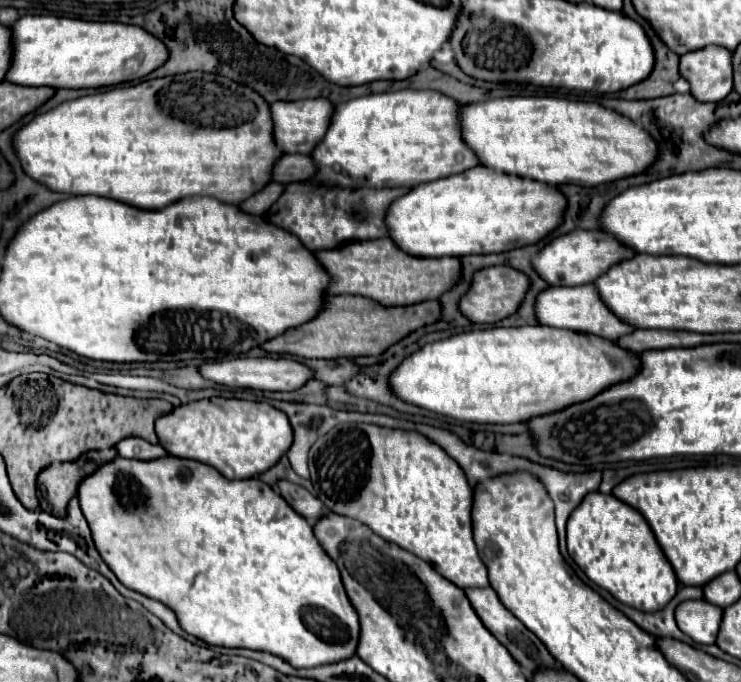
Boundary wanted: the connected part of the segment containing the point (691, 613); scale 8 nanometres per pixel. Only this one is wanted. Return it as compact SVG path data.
M687 600L677 606L675 620L693 642L715 644L723 620L723 610L719 606L707 604L707 600Z

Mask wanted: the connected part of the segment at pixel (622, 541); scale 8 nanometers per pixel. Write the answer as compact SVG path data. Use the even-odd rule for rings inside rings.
M591 492L583 498L567 522L567 550L591 582L641 612L659 612L677 594L677 576L663 556L649 524L635 508L623 504L613 494Z

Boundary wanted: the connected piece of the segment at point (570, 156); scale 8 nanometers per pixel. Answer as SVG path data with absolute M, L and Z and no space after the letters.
M537 96L493 98L485 102L463 104L459 108L457 120L463 142L475 152L481 166L529 180L539 180L545 184L595 186L619 180L623 176L639 174L657 158L657 148L651 142L651 136L639 124L595 102L575 102L565 98L537 98Z

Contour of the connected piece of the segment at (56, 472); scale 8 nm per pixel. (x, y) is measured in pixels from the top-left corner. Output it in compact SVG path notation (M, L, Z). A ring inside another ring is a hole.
M115 448L103 452L89 452L77 462L69 464L51 464L37 478L37 488L41 490L41 506L45 512L65 518L67 504L77 494L77 488L83 478L91 476L95 468L117 458Z

